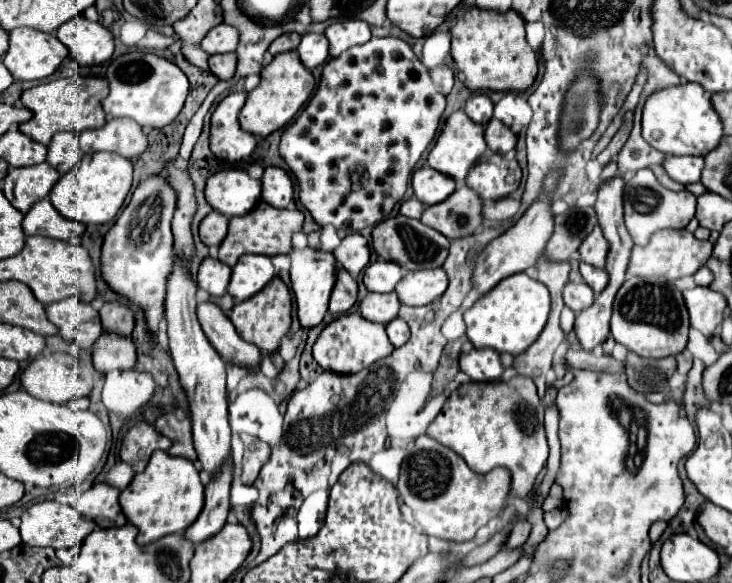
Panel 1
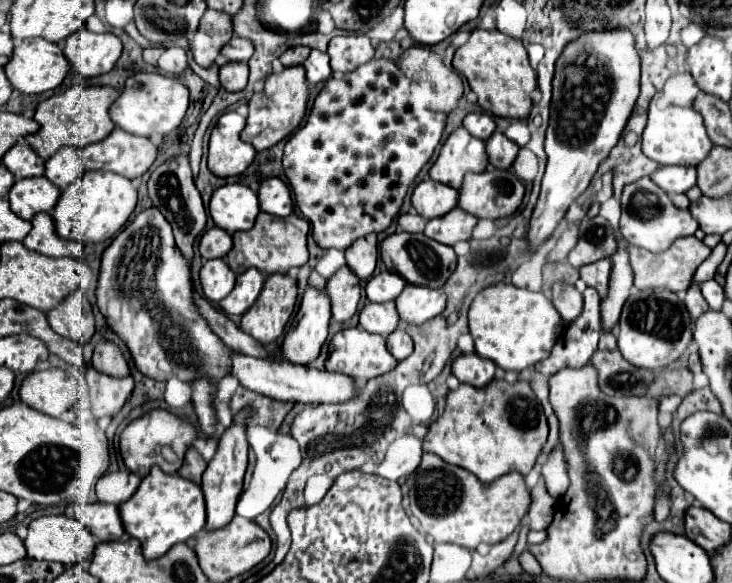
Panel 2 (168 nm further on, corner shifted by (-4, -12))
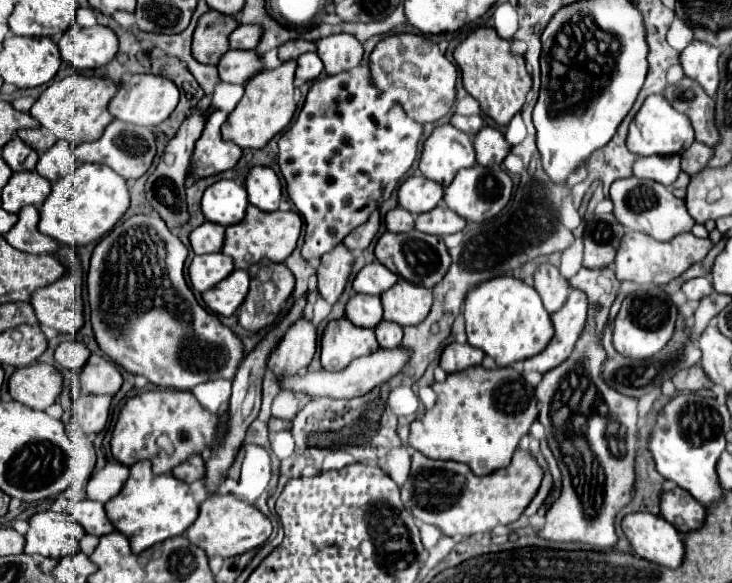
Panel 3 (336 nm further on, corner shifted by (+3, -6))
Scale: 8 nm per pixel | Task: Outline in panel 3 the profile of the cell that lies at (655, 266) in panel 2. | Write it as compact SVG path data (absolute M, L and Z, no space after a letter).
M629 232L623 236L621 246L615 258L615 276L619 280L629 280L635 284L667 284L673 278L681 276L693 264L699 264L707 252L713 248L713 242L707 238L697 238L689 232L675 236L669 242L659 242L641 232Z

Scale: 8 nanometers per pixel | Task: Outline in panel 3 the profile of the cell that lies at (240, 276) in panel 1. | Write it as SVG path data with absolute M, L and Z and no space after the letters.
M235 270L217 286L203 294L203 302L207 308L221 316L233 316L241 306L243 298L249 290L249 274L245 270Z

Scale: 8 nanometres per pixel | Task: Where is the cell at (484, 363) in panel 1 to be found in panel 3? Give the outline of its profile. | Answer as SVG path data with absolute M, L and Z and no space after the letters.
M451 342L445 346L443 354L441 354L441 368L449 374L449 372L459 372L465 370L469 366L479 366L483 358L483 350L477 350L469 344L457 344Z

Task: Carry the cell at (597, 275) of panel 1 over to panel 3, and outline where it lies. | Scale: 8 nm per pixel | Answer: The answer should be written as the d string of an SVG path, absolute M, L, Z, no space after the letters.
M573 288L565 306L551 314L555 336L551 338L549 346L541 354L525 360L525 370L527 372L537 370L537 372L545 374L547 370L565 362L569 358L577 338L583 332L585 318L587 318L587 296L581 290Z

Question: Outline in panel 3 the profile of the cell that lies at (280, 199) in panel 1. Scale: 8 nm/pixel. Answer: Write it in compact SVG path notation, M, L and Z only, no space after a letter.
M253 166L247 174L245 182L249 202L261 210L273 212L279 208L281 202L281 182L271 168Z

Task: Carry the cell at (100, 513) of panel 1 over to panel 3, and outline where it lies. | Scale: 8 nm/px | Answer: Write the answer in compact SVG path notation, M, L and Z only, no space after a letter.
M93 500L69 502L67 512L83 526L83 530L87 534L105 536L105 534L111 534L115 530L113 524L109 522L109 518L107 518L101 502L93 502Z

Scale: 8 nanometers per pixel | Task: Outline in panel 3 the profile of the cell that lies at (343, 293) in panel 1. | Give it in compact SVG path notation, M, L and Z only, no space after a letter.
M343 242L321 258L321 266L317 270L319 292L329 304L335 304L337 298L341 296L347 278L351 274L351 266L353 266L353 252L345 248Z

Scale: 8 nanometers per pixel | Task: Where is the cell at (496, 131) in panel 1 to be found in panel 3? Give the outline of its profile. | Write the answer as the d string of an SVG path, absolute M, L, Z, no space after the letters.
M485 126L477 132L477 136L473 140L473 148L477 154L477 162L481 166L501 164L511 150L505 136L497 128L489 128L489 126Z

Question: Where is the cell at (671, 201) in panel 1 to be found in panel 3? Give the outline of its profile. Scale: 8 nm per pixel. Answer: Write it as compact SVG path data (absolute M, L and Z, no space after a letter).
M623 178L613 182L611 186L611 200L615 204L615 218L629 230L645 232L655 240L671 240L681 232L689 232L695 224L695 220L689 216L685 200L673 196L663 184L655 180L641 180L641 178Z

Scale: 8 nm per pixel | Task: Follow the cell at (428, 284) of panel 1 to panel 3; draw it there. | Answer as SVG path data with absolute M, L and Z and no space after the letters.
M399 278L395 286L381 294L383 320L397 322L399 326L415 326L429 314L431 302L431 290Z

